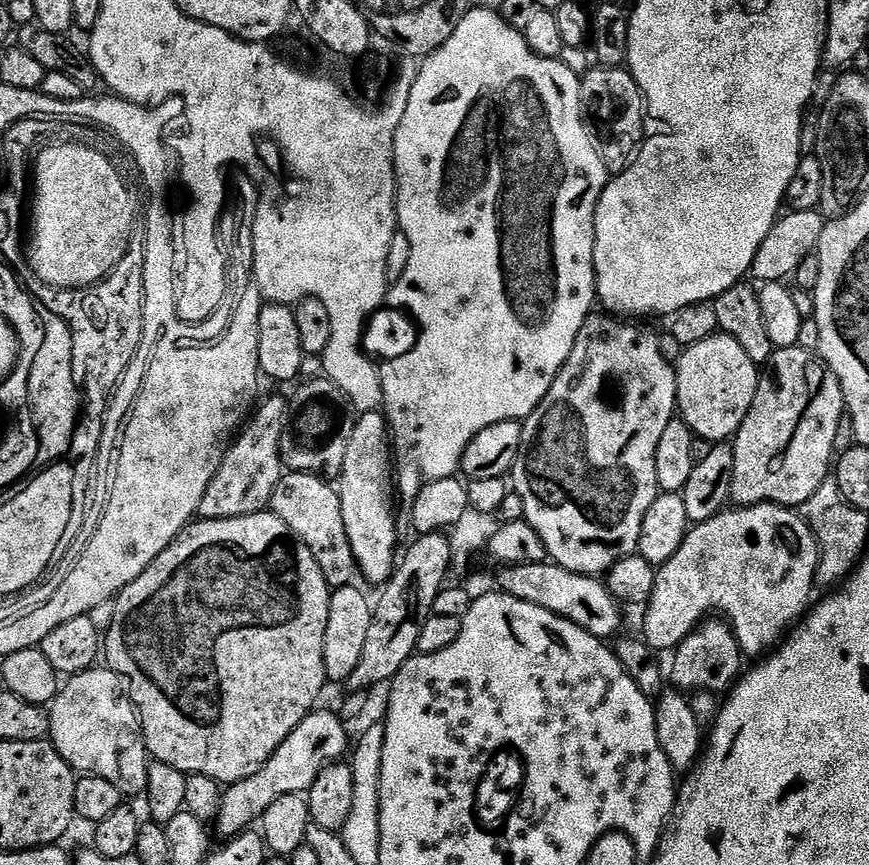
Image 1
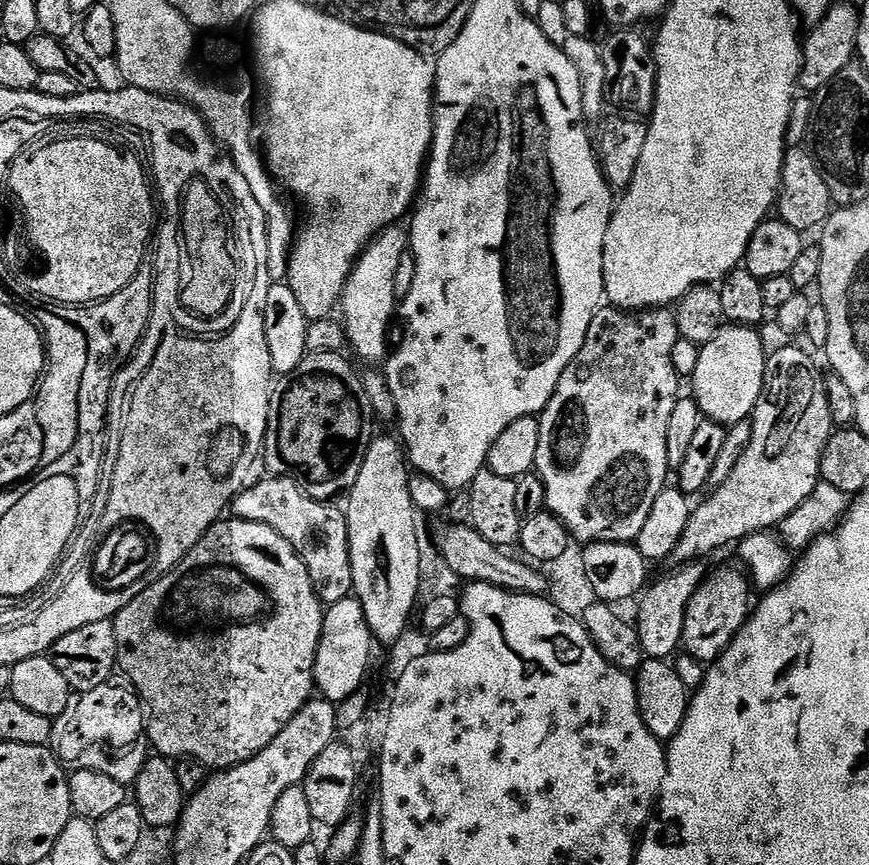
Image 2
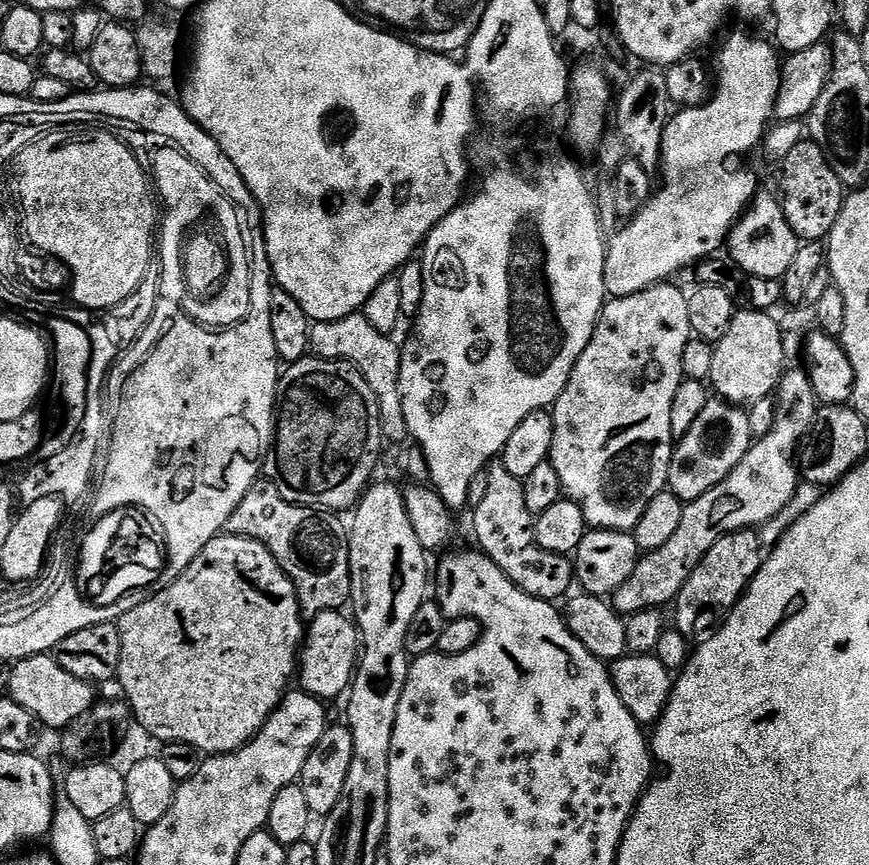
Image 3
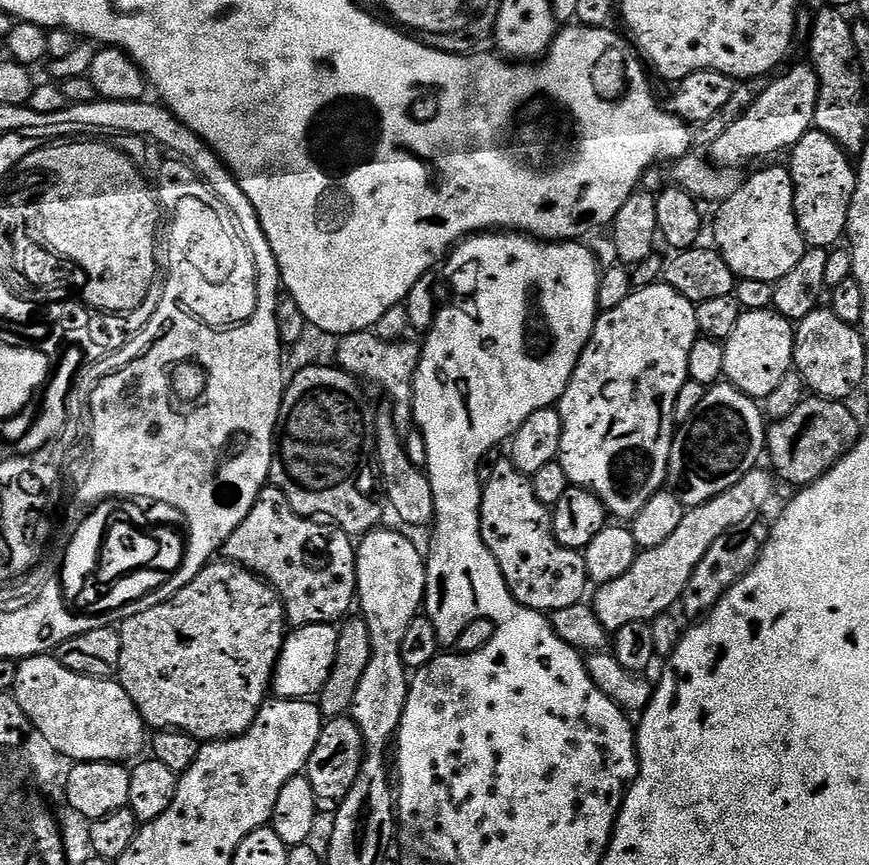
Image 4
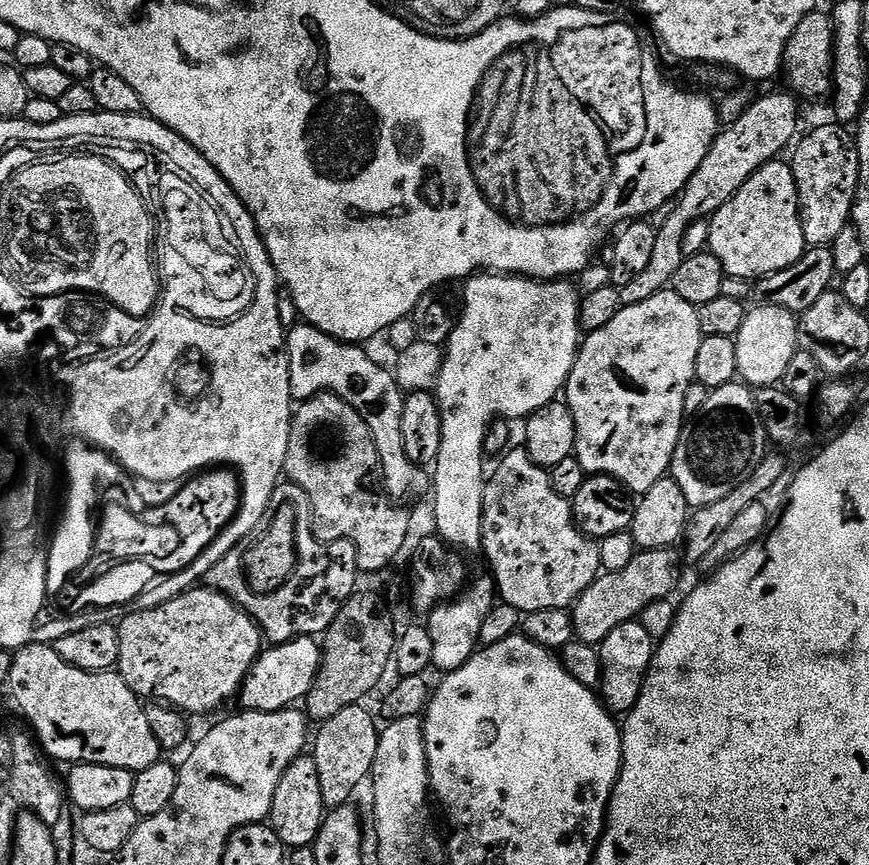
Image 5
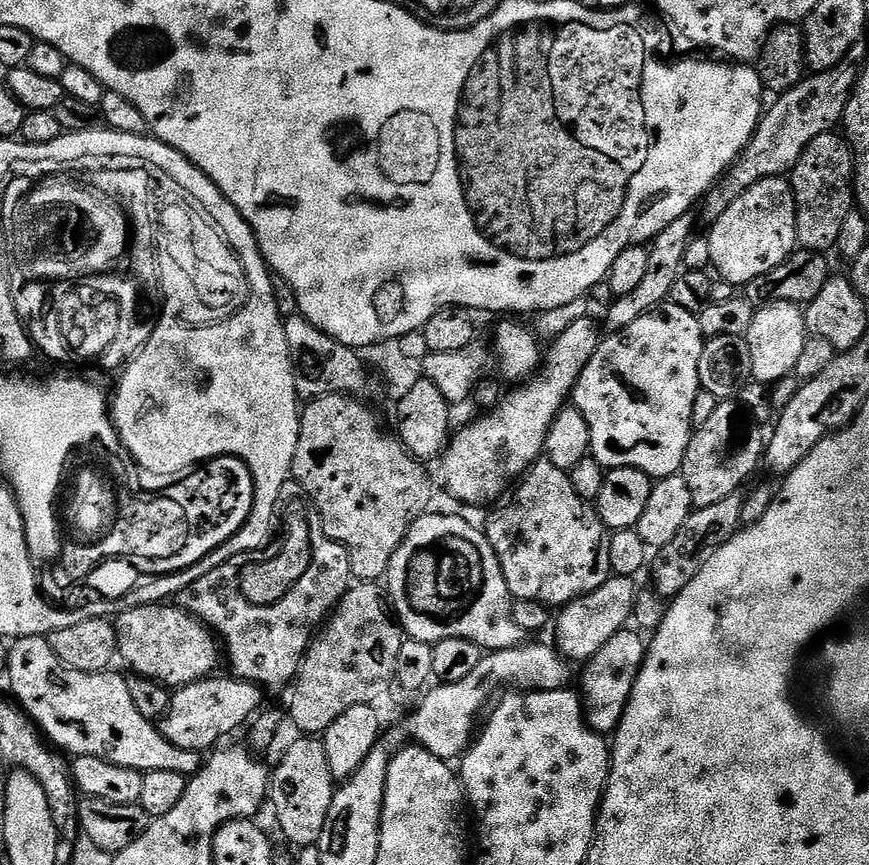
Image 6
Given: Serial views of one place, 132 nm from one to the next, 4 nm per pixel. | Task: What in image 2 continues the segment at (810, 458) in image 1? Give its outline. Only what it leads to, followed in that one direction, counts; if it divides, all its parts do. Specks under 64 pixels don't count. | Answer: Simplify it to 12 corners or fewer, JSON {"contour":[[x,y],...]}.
{"contour":[[768,356],[752,437],[671,559],[775,529],[820,484],[825,373]]}

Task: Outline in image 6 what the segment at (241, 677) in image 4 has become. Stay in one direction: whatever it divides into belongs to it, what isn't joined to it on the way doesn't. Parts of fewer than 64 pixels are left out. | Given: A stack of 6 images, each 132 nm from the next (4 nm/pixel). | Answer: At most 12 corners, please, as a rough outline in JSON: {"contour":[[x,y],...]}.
{"contour":[[167,603],[115,618],[116,651],[169,690],[213,675],[222,652]]}

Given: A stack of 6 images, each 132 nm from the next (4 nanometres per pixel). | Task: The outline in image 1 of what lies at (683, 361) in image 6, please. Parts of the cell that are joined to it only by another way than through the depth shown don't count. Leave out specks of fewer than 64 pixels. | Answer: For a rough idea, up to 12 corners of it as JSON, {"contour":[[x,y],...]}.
{"contour":[[589,315],[510,473],[551,563],[640,547],[660,336]]}

